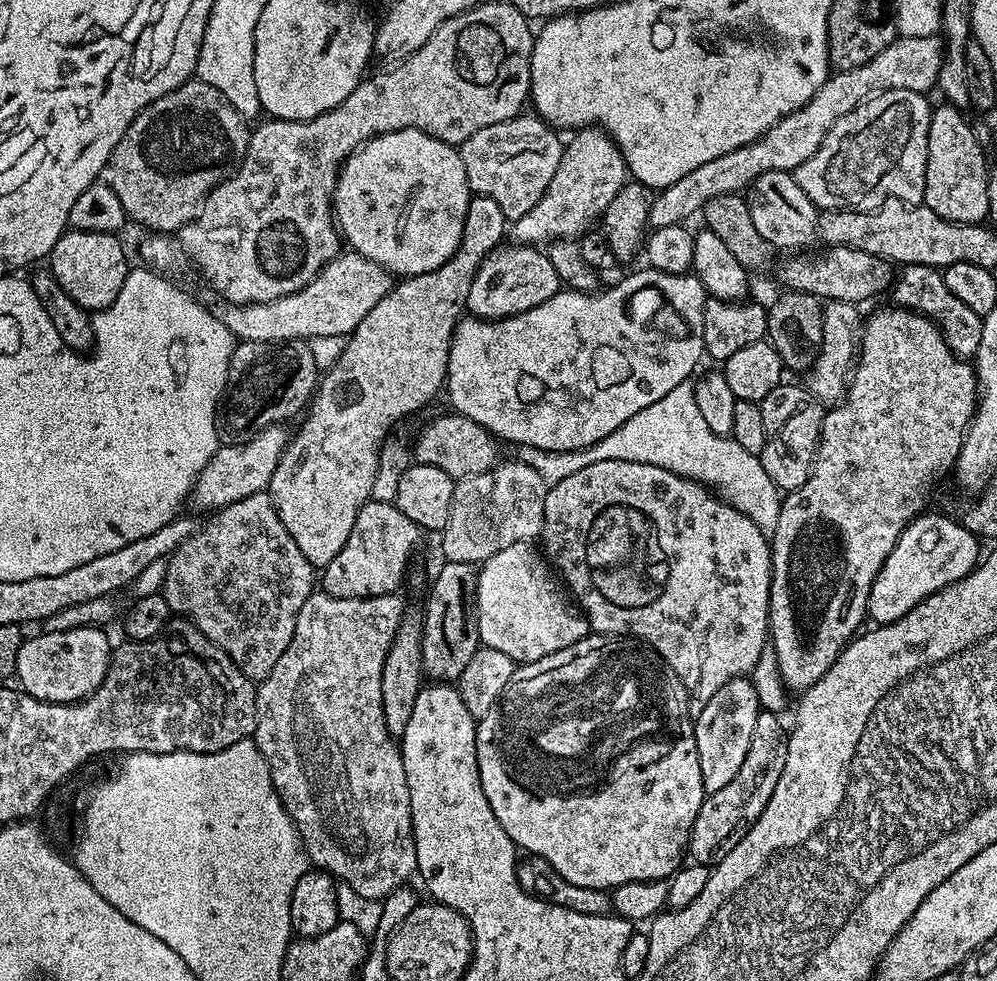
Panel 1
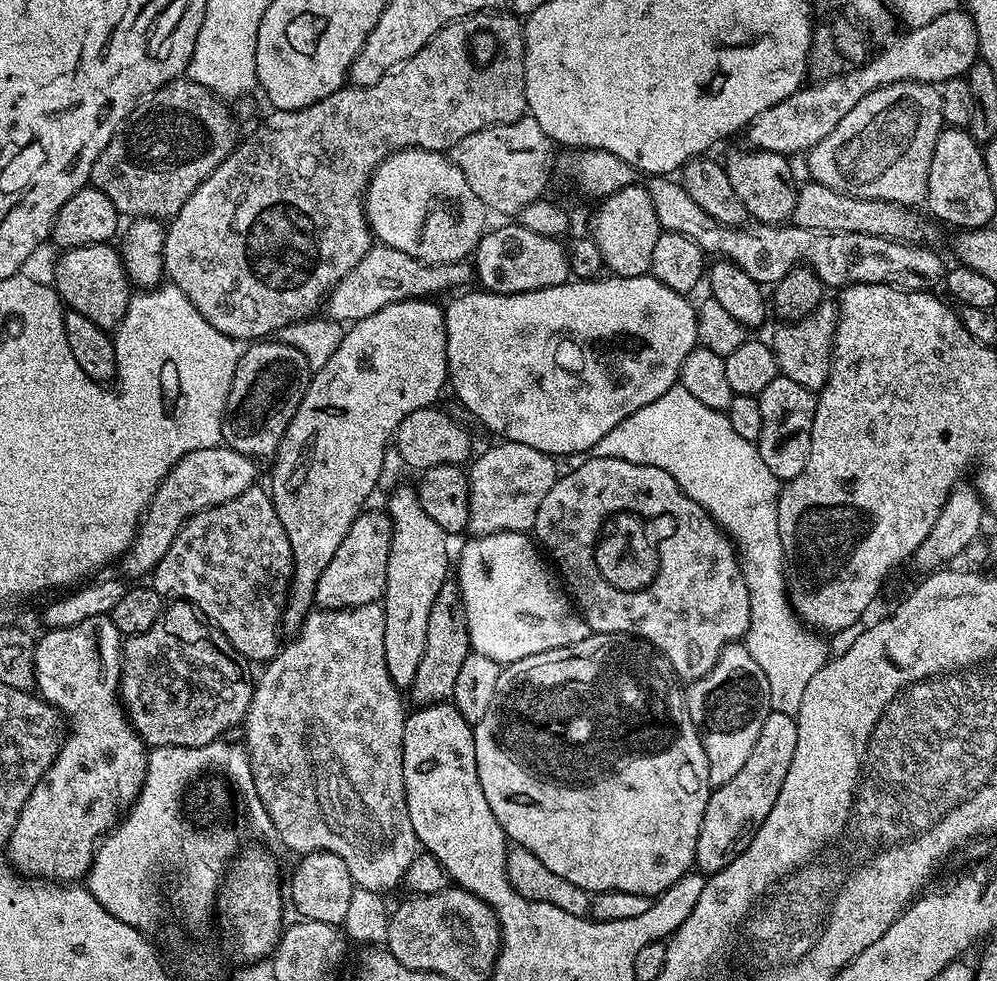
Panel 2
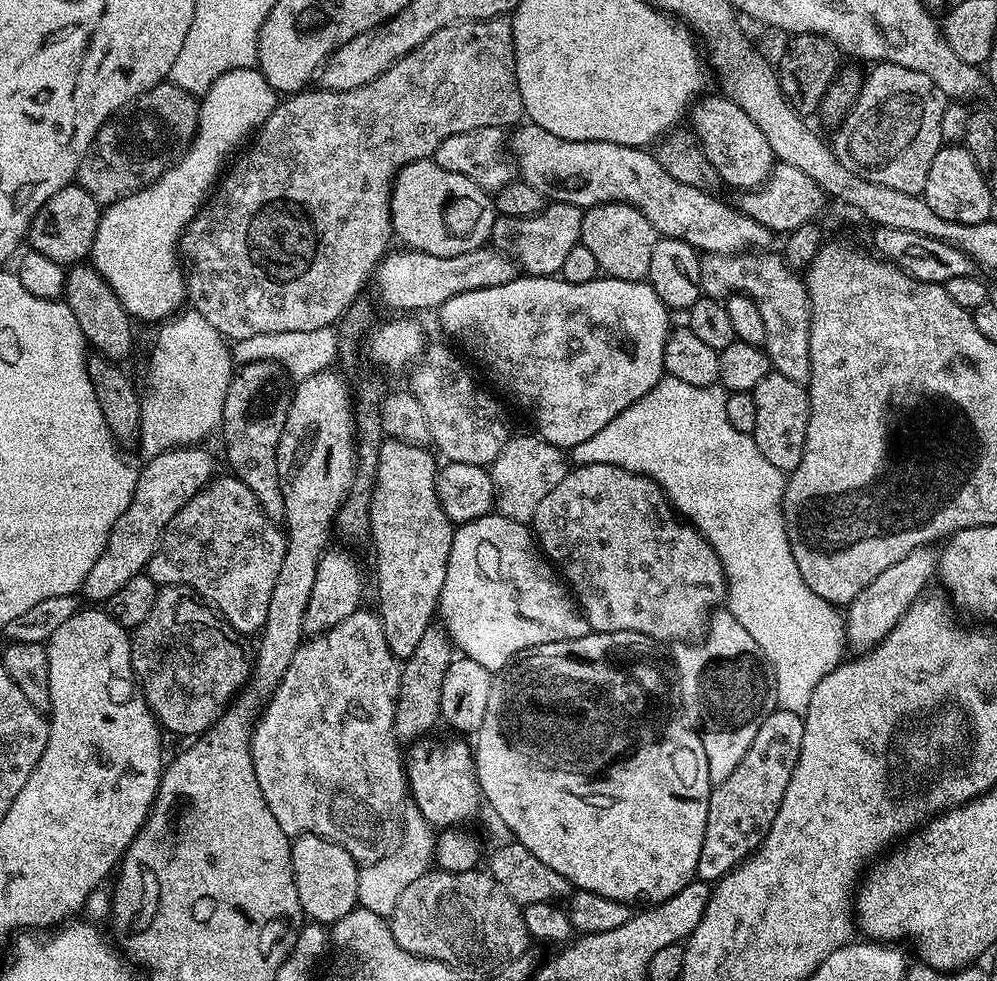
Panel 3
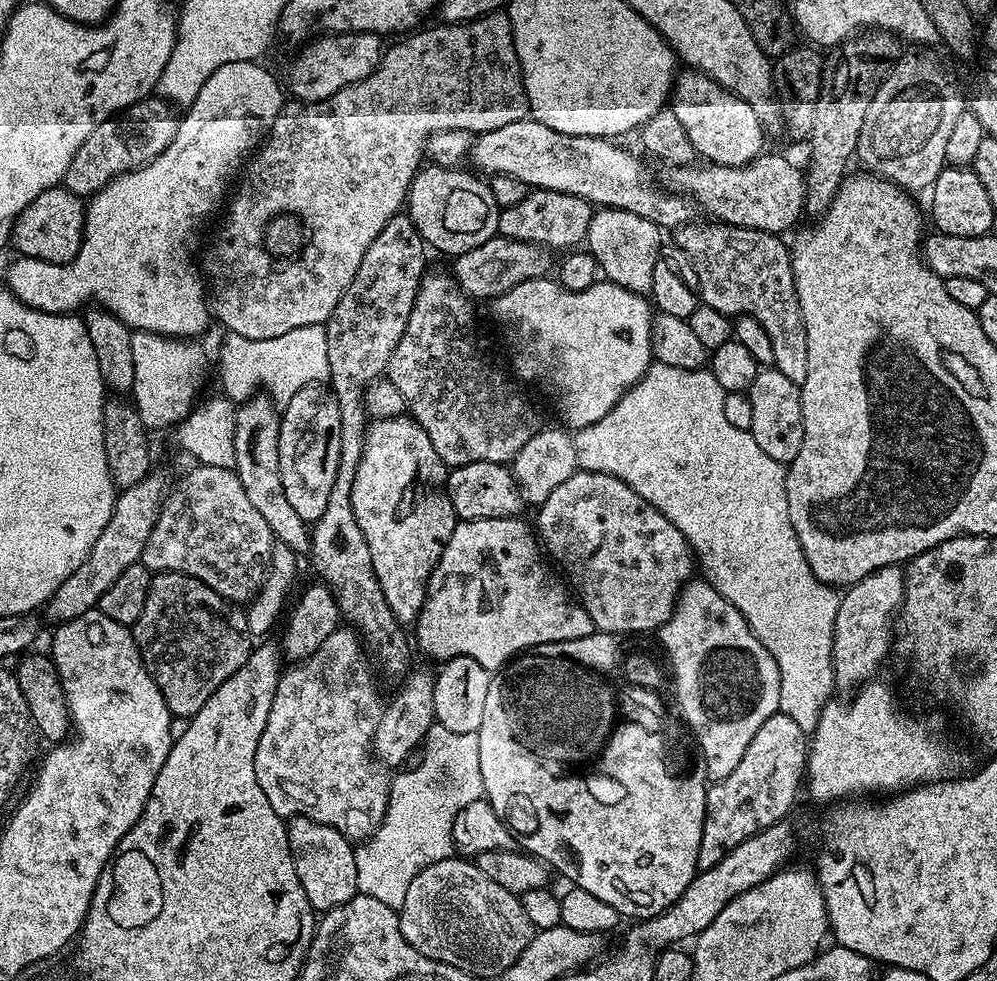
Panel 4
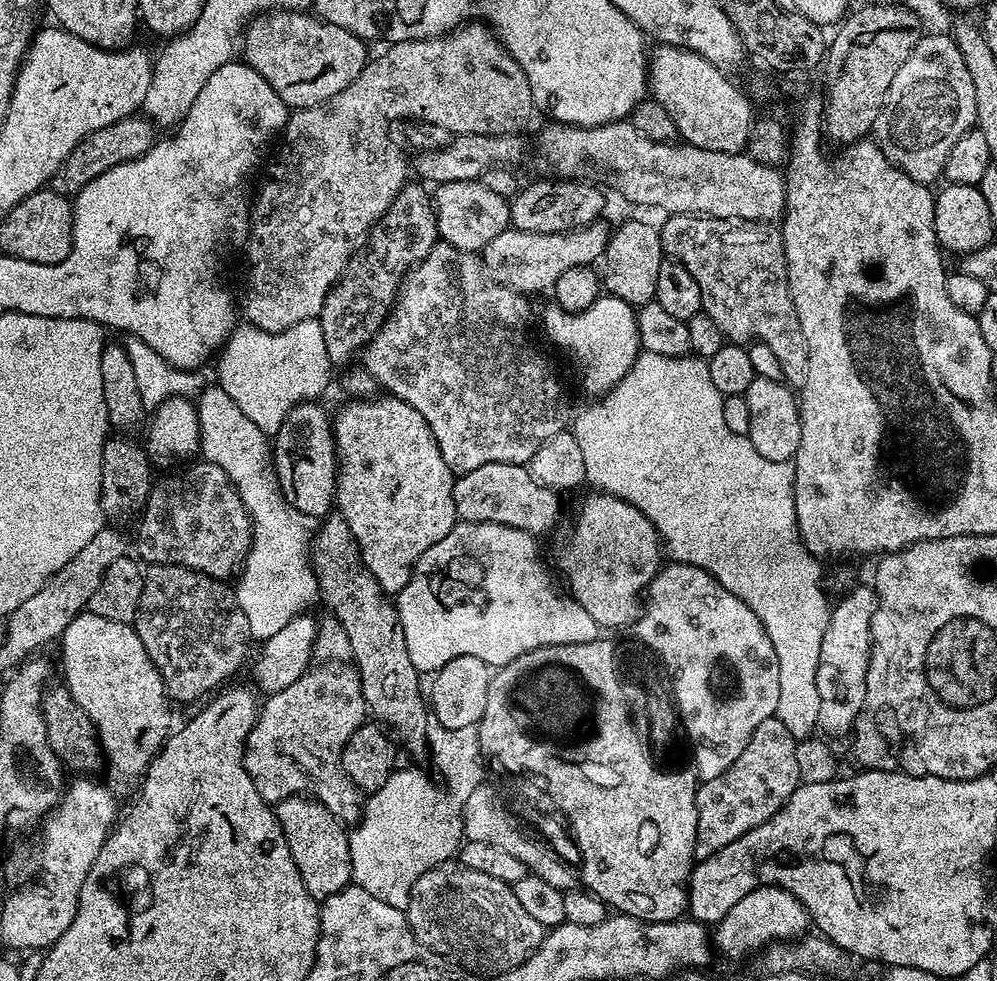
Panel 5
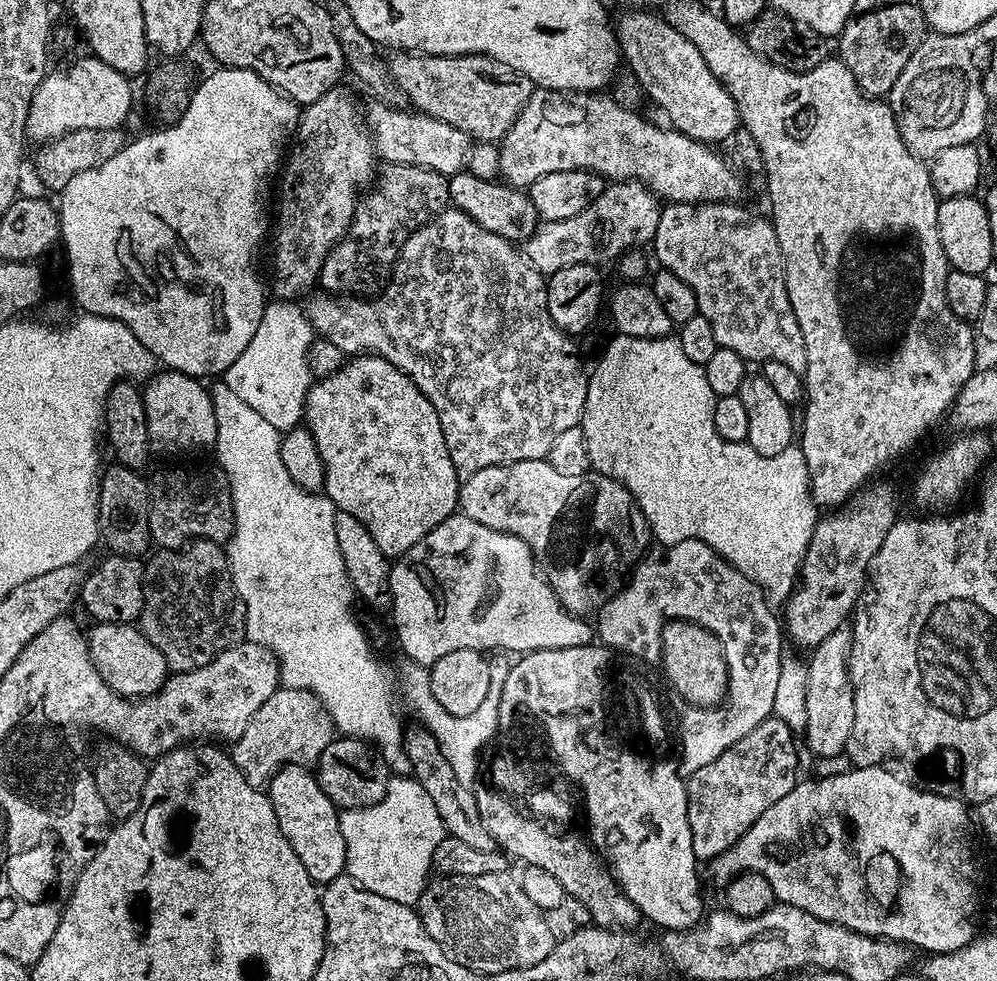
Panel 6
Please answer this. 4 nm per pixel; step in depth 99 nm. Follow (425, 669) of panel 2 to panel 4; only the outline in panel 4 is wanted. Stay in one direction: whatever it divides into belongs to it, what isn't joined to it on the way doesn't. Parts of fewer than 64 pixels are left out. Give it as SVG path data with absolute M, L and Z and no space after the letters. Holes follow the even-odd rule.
M412 670L403 677L402 681L404 685L401 686L396 697L389 704L387 701L386 707L381 711L380 721L370 745L371 755L388 770L399 769L404 764L403 760L415 748L419 749L423 745L424 735L430 730L436 718L434 714L435 675L431 671L428 673Z

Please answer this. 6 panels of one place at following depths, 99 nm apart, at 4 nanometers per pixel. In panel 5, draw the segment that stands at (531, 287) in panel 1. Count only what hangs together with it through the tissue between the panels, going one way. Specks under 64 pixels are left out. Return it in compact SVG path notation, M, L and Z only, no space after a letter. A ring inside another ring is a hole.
M551 178L552 180L536 180L519 189L511 197L508 214L511 227L523 232L537 232L538 234L554 234L555 232L573 232L575 228L585 228L587 224L595 224L604 212L604 196L595 188L595 183L584 178Z

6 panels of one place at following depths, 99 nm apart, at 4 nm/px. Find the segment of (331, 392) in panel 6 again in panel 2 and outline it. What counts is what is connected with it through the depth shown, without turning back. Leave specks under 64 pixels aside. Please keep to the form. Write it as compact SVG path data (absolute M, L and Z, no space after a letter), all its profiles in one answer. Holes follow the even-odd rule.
M399 486L393 489L387 498L389 500L388 505L386 505L386 511L388 517L392 520L392 541L390 542L390 562L386 566L386 590L382 597L382 607L386 618L386 638L382 638L382 646L386 646L386 670L390 674L394 686L401 690L408 690L411 689L414 682L414 674L418 671L418 662L422 662L422 650L426 650L426 626L430 622L430 606L434 606L434 598L438 598L442 586L450 576L450 564L448 568L448 540L450 540L450 536L449 533L442 530L442 526L438 526L438 522L434 522L434 518L430 518L426 514L426 510L422 510L415 487L409 486L409 488L406 488L406 486Z

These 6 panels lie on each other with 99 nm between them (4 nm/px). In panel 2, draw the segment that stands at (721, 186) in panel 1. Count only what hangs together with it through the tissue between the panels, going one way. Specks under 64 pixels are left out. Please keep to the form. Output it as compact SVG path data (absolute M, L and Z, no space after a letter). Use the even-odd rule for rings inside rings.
M967 11L940 12L926 22L926 26L905 31L889 48L876 57L865 59L854 70L829 80L801 86L782 102L770 106L752 119L746 129L746 137L753 149L776 152L779 156L795 157L795 152L811 152L866 94L878 90L884 84L894 82L918 82L919 84L945 84L947 80L963 77L974 66L980 56L978 30Z

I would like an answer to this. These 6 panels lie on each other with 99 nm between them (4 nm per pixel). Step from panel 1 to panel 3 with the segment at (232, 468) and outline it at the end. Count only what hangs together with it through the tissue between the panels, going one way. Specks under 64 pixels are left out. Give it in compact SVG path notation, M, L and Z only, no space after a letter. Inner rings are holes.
M185 446L169 449L147 461L148 465L140 472L140 481L135 481L130 492L126 510L114 522L110 538L90 574L86 574L82 587L82 596L88 602L107 602L110 594L115 594L120 587L126 586L130 578L141 575L147 569L150 558L164 537L168 523L182 510L182 506L194 494L202 491L217 475L216 460L204 446Z

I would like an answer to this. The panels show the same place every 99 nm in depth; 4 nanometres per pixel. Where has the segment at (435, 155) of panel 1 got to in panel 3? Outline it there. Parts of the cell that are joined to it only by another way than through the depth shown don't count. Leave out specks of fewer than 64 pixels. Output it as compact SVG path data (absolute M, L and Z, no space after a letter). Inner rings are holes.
M417 158L405 163L395 173L392 182L392 231L405 240L409 249L435 256L466 254L489 243L492 227L498 218L493 197L483 192L470 178L458 173L448 173L432 158Z

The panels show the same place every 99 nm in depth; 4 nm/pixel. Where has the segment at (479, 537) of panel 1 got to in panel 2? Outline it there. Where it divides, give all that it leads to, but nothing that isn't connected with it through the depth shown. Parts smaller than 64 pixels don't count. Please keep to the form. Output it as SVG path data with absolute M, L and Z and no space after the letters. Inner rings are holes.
M509 440L496 442L493 448L486 449L480 457L478 456L471 461L467 469L470 490L467 531L472 532L473 537L486 536L490 532L531 533L536 526L538 506L542 506L542 498L550 494L550 486L554 486L554 482L558 479L557 461L551 456L542 454L542 450L534 450L534 446L522 446L522 442Z

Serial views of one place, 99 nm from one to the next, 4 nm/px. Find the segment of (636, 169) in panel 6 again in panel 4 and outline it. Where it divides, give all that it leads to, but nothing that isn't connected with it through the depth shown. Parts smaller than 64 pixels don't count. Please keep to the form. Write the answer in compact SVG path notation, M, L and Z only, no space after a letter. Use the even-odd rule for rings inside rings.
M761 154L749 164L743 164L735 168L734 166L722 166L721 164L713 164L711 162L701 163L701 168L697 166L672 166L667 169L668 171L668 184L666 183L667 191L674 192L678 196L687 196L689 200L700 204L706 211L710 212L717 221L725 224L732 224L736 228L753 228L754 230L762 230L763 232L775 232L777 234L784 234L784 231L795 222L800 216L800 211L803 213L806 208L806 176L803 171L799 172L790 161L784 156L768 156L769 154Z

